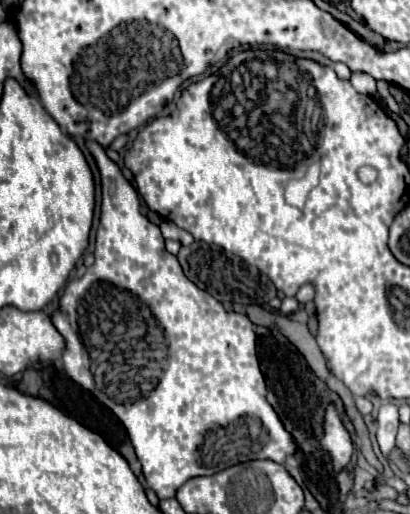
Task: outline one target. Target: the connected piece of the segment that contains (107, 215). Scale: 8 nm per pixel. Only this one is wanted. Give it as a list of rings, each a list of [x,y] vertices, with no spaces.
[[[85,140],[85,146],[89,148],[89,152],[93,154],[99,172],[101,172],[101,190],[103,190],[103,202],[101,202],[101,220],[99,220],[99,228],[97,228],[97,242],[95,242],[95,262],[91,268],[87,268],[87,272],[79,278],[67,284],[63,296],[61,296],[61,312],[53,314],[53,324],[59,330],[59,334],[67,340],[67,352],[63,352],[63,366],[67,376],[77,382],[79,386],[83,386],[85,390],[89,390],[93,396],[97,396],[97,400],[101,400],[125,426],[131,444],[137,452],[137,458],[143,466],[143,474],[145,480],[149,484],[149,488],[159,496],[159,498],[173,498],[177,488],[181,488],[189,478],[195,476],[209,476],[215,474],[219,470],[225,470],[237,462],[247,462],[247,460],[257,460],[257,458],[265,458],[265,460],[273,460],[277,464],[283,464],[289,456],[295,456],[297,452],[297,444],[293,440],[293,436],[285,430],[283,422],[279,420],[277,412],[271,408],[271,404],[265,400],[265,380],[261,376],[259,370],[259,360],[257,360],[257,350],[255,350],[255,330],[253,330],[253,322],[245,316],[245,314],[237,314],[237,312],[227,312],[223,308],[223,304],[219,304],[211,294],[203,292],[201,288],[197,288],[191,280],[187,280],[187,276],[181,270],[181,264],[177,260],[177,256],[169,254],[165,250],[165,238],[159,230],[159,226],[151,224],[147,220],[147,216],[141,214],[141,200],[137,190],[125,180],[123,172],[119,170],[119,166],[105,154],[105,148],[99,142],[93,140]]]

